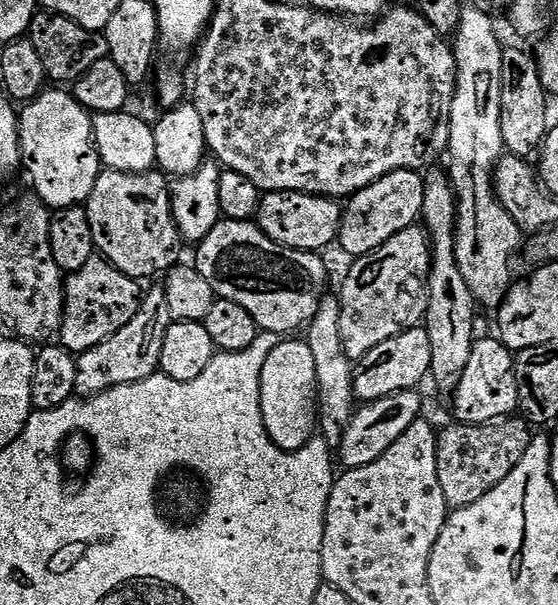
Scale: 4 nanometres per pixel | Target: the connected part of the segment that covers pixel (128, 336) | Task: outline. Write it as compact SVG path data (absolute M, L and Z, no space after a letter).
M147 288L136 315L132 315L132 323L124 323L124 327L120 327L116 335L104 339L104 343L77 354L75 394L82 399L95 397L112 387L155 376L160 369L160 351L164 351L164 335L168 335L171 324L165 288Z

